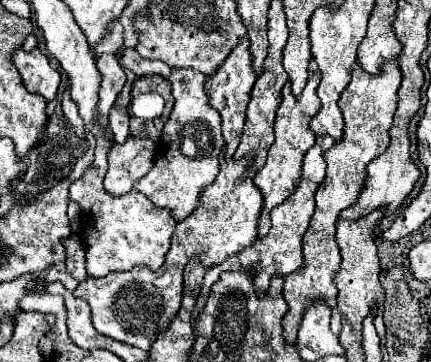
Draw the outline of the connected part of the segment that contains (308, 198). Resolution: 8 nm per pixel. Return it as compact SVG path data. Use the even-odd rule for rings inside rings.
M324 135L324 137L316 137L316 145L312 149L308 149L306 157L304 157L304 165L302 165L302 181L300 181L300 189L296 189L296 193L292 193L292 197L288 197L288 201L284 201L284 205L278 205L276 209L272 209L270 213L270 219L272 219L272 229L268 233L268 237L264 237L264 241L256 241L252 245L252 249L244 249L244 253L236 255L236 257L230 257L228 261L208 269L204 281L202 281L202 291L200 291L200 297L198 297L198 303L194 307L194 313L192 313L192 325L198 323L198 315L200 311L204 309L206 301L208 301L208 295L210 295L210 289L212 285L220 279L220 275L224 271L244 271L244 273L252 273L252 281L254 281L254 287L256 287L256 293L258 297L264 297L266 291L268 291L268 283L274 275L278 277L286 277L290 273L294 273L296 269L302 267L302 235L306 233L308 229L308 223L310 223L310 217L314 213L314 193L318 189L318 185L322 183L324 179L324 173L326 173L326 161L322 157L322 153L326 149L330 149L334 145L334 139Z

